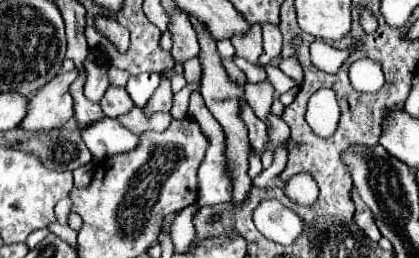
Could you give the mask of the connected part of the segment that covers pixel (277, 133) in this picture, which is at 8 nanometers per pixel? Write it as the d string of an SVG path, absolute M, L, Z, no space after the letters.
M271 114L271 116L267 116L267 122L269 122L269 142L267 142L267 148L265 150L275 150L277 146L281 146L287 138L289 138L289 128L287 128L287 124L279 118L279 116L275 116L275 114Z

